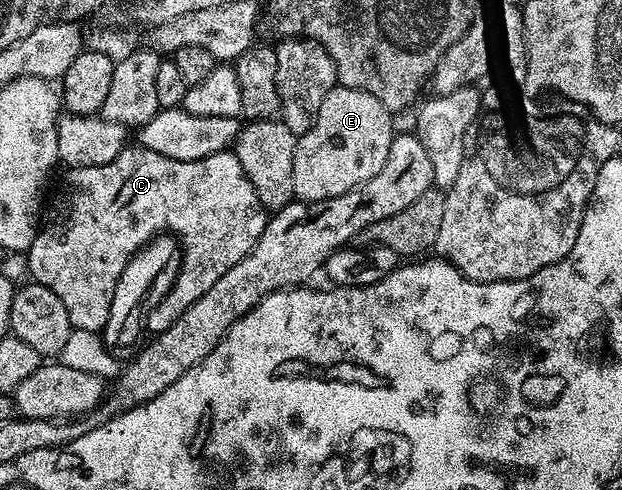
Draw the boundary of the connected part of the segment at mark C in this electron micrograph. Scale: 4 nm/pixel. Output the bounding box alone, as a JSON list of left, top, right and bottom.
[25,143,269,334]

